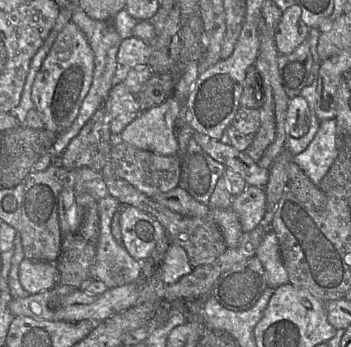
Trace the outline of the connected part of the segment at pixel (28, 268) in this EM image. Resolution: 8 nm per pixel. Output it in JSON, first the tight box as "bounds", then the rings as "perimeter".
{"bounds":[19,258,57,294],"perimeter":[[[24,258],[19,265],[19,281],[29,294],[50,290],[57,281],[56,265]]]}

